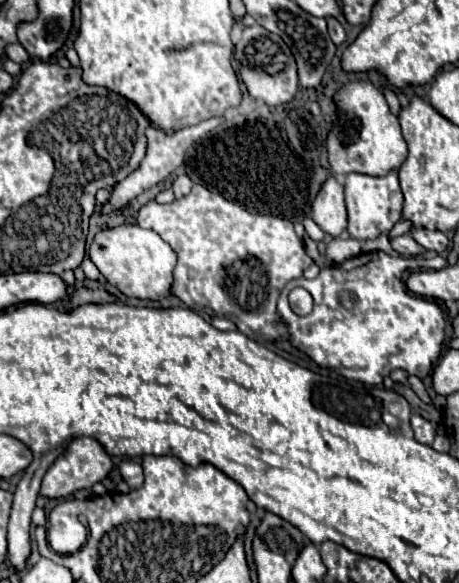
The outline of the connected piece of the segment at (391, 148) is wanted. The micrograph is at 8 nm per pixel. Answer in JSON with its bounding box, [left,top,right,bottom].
[328,79,406,175]

